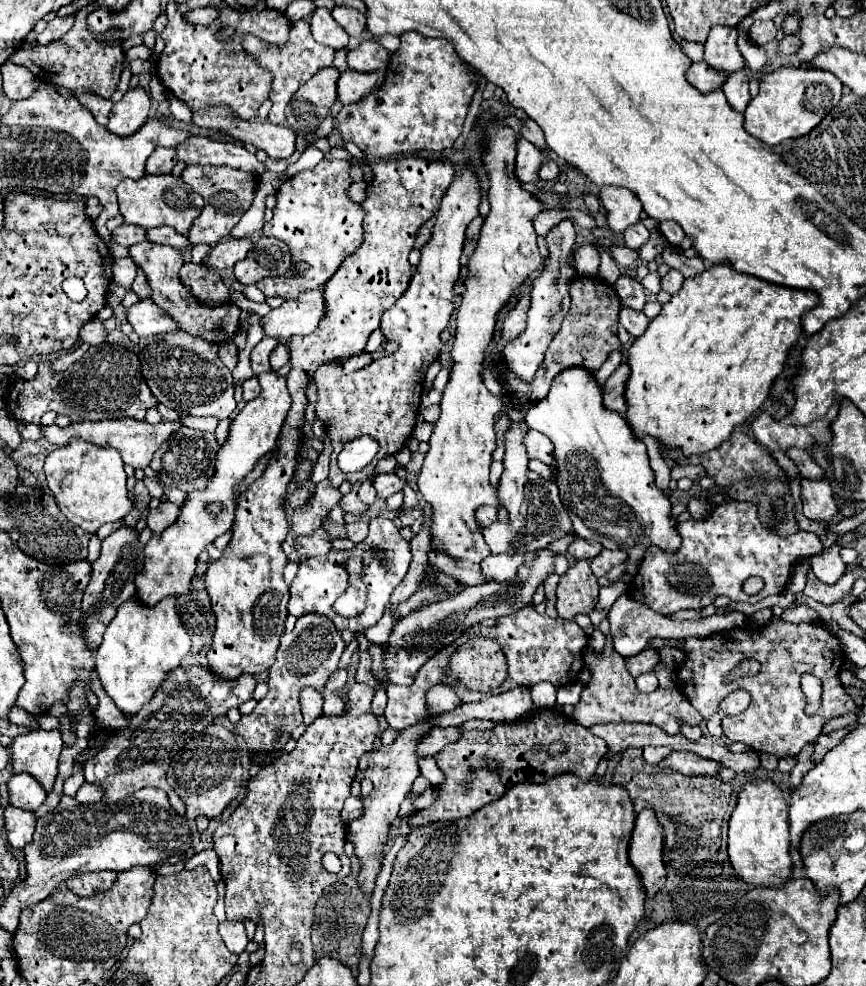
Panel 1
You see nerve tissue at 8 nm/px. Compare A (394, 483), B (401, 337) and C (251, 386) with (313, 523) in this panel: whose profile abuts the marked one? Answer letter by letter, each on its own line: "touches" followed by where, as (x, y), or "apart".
A: apart
B: touches (331, 484)
C: apart

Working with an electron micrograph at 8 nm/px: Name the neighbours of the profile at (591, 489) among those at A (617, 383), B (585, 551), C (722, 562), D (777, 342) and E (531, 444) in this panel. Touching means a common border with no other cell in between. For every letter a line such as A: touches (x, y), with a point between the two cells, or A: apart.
A: touches (607, 407)
B: touches (592, 540)
C: touches (661, 548)
D: touches (631, 429)
E: touches (547, 438)

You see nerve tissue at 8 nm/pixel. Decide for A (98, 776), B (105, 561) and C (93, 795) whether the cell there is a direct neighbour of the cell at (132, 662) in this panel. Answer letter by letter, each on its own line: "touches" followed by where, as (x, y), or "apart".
A: touches (155, 692)
B: touches (111, 620)
C: apart

